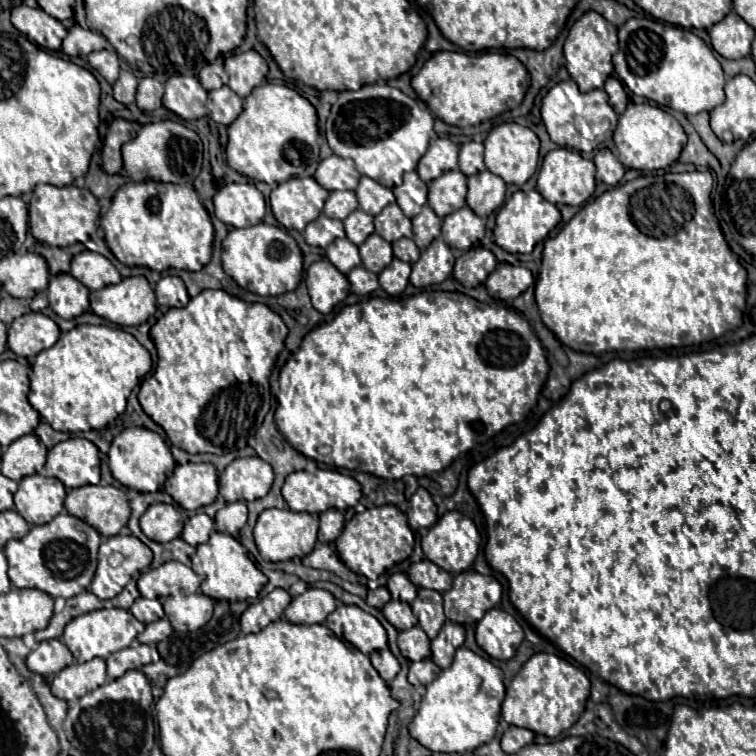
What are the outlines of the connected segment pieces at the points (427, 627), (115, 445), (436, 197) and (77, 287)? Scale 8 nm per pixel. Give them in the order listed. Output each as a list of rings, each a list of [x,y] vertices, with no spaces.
[[[420,588],[418,598],[410,606],[416,612],[420,628],[430,638],[434,638],[440,632],[442,624],[446,622],[446,616],[444,616],[444,610],[442,610],[442,594],[426,590],[426,588]]]
[[[126,428],[122,430],[110,444],[108,450],[108,468],[112,476],[126,488],[138,490],[138,492],[158,492],[162,490],[166,478],[174,470],[176,462],[172,458],[172,452],[164,438],[148,428]]]
[[[460,170],[444,172],[428,186],[428,206],[444,218],[466,204],[466,176]]]
[[[70,274],[54,276],[50,280],[46,294],[48,294],[50,308],[60,318],[66,318],[66,320],[76,318],[90,308],[90,300],[88,300],[90,290]]]

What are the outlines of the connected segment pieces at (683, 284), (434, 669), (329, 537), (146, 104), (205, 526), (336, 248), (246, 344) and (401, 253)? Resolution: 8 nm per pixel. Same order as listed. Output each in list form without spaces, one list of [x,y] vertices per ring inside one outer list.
[[[686,172],[686,174],[650,174],[638,176],[626,184],[620,184],[602,196],[588,202],[554,238],[544,242],[542,268],[534,284],[535,301],[544,324],[556,334],[556,338],[572,350],[598,354],[610,350],[650,350],[650,348],[670,348],[670,346],[692,346],[714,340],[728,330],[734,330],[742,324],[742,314],[746,308],[746,270],[726,244],[720,224],[710,210],[710,192],[712,192],[712,174],[710,172]]]
[[[420,660],[420,662],[414,662],[410,666],[410,682],[412,684],[420,684],[420,686],[426,686],[430,684],[438,674],[438,666],[432,662],[432,660]]]
[[[328,510],[320,514],[320,530],[318,540],[320,542],[334,542],[344,528],[344,516],[340,510]]]
[[[142,78],[136,90],[136,104],[144,112],[152,112],[162,106],[164,96],[164,84],[160,84],[154,78]]]
[[[196,512],[194,516],[188,518],[184,530],[182,530],[182,538],[190,544],[190,546],[198,546],[208,542],[210,534],[214,530],[214,520],[208,518],[204,512]]]
[[[348,238],[334,240],[334,242],[328,246],[328,250],[326,250],[326,258],[328,258],[342,274],[348,274],[352,268],[360,266],[358,246],[352,244]]]
[[[202,290],[190,298],[186,308],[170,308],[150,330],[158,350],[158,366],[138,392],[144,412],[164,428],[174,446],[188,454],[226,454],[234,448],[246,448],[270,410],[268,378],[288,334],[284,320],[266,304],[248,304],[224,290]]]
[[[400,238],[392,244],[392,250],[394,250],[394,256],[408,262],[408,264],[414,264],[418,258],[420,258],[420,250],[418,246],[414,244],[414,240],[410,238]]]

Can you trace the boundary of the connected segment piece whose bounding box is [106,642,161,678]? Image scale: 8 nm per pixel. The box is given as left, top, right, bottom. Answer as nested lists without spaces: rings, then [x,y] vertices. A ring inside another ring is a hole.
[[[138,644],[114,652],[110,658],[106,658],[108,674],[118,678],[124,674],[124,670],[140,670],[142,666],[158,662],[161,659],[156,645]]]

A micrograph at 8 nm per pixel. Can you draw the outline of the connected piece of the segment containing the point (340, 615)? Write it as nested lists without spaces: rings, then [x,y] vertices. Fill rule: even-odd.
[[[340,604],[328,618],[326,626],[338,636],[356,646],[362,654],[386,648],[384,626],[368,612],[358,606]]]

